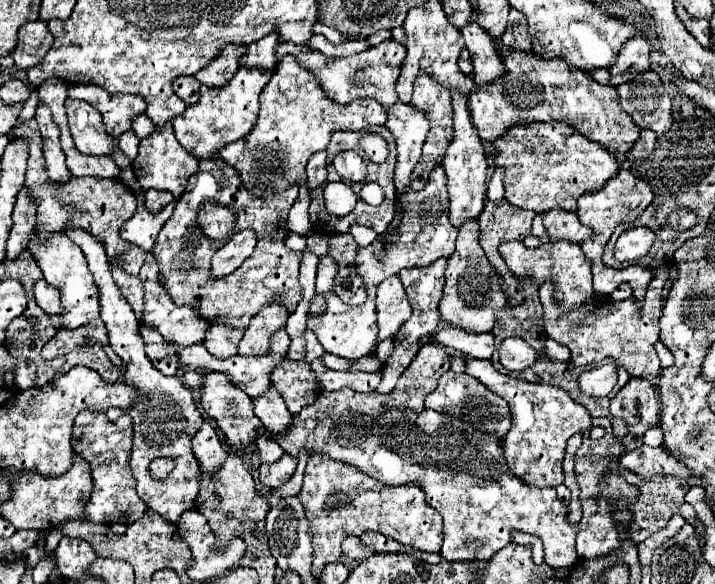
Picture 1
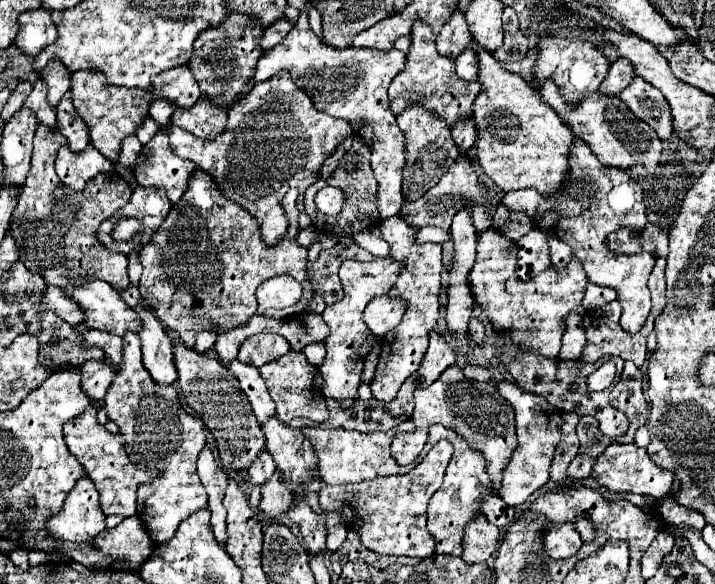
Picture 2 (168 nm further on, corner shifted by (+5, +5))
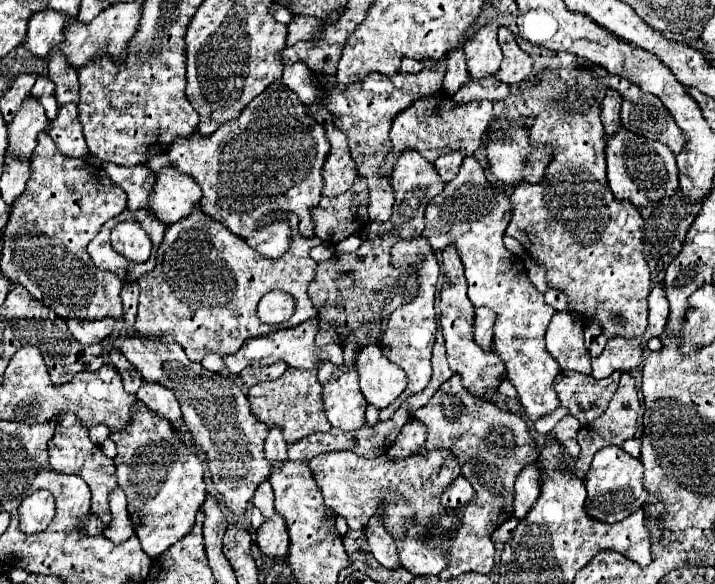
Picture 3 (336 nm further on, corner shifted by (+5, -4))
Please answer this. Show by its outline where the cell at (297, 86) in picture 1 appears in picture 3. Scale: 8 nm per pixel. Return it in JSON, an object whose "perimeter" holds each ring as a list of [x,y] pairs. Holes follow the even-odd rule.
{"perimeter":[[[271,83],[267,91],[257,95],[239,117],[231,119],[223,127],[219,127],[213,135],[201,135],[193,133],[189,137],[177,137],[169,145],[169,161],[175,165],[181,173],[191,175],[199,187],[203,189],[201,209],[211,215],[213,219],[221,221],[225,227],[229,227],[235,235],[243,237],[255,251],[259,251],[267,259],[279,259],[291,245],[291,227],[287,223],[287,217],[277,217],[275,221],[261,225],[261,221],[273,213],[289,213],[295,211],[301,221],[301,235],[313,237],[313,221],[309,215],[311,207],[317,207],[321,201],[323,191],[323,163],[329,155],[329,141],[325,135],[325,127],[317,121],[313,121],[311,115],[307,115],[305,105],[299,103],[299,97],[281,83]]]}

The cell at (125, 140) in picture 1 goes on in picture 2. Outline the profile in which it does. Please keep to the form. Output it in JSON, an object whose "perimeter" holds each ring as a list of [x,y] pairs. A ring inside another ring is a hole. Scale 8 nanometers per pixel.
{"perimeter":[[[127,136],[123,140],[121,152],[119,152],[119,162],[115,166],[123,166],[127,170],[135,170],[135,162],[137,162],[139,152],[141,152],[141,142],[135,136]]]}

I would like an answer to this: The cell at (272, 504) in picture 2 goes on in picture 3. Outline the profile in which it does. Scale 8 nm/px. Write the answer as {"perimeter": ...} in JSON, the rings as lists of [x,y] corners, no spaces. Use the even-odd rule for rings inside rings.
{"perimeter":[[[275,513],[271,519],[267,519],[257,529],[257,547],[267,555],[275,559],[285,559],[289,551],[289,535],[287,535],[287,523],[279,513]]]}

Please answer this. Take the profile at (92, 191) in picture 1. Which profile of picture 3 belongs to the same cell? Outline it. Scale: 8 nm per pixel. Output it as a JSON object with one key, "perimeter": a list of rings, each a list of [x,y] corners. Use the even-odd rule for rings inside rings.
{"perimeter":[[[41,131],[37,137],[37,147],[31,155],[31,177],[27,181],[27,189],[23,193],[23,199],[19,199],[19,203],[15,205],[15,209],[11,209],[7,227],[3,229],[5,243],[1,251],[1,271],[7,271],[7,279],[11,283],[27,287],[27,291],[31,291],[35,299],[51,307],[61,319],[121,319],[123,305],[119,293],[123,281],[111,271],[97,269],[91,257],[87,255],[87,245],[99,233],[101,225],[111,217],[119,215],[125,207],[125,191],[121,187],[115,187],[115,183],[107,179],[105,171],[99,165],[89,165],[87,161],[63,155],[55,147],[53,139],[45,131]]]}

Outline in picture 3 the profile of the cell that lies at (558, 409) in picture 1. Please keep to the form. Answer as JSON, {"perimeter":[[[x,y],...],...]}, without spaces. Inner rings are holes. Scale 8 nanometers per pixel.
{"perimeter":[[[535,463],[525,465],[515,481],[515,499],[513,499],[513,517],[523,519],[531,505],[541,493],[541,471]]]}

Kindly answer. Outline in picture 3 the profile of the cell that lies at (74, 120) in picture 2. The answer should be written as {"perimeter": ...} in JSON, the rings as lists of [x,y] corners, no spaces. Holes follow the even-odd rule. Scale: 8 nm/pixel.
{"perimeter":[[[67,103],[67,105],[59,107],[59,115],[57,115],[55,123],[49,125],[47,133],[51,135],[51,139],[55,141],[55,145],[59,147],[59,151],[63,155],[87,159],[89,151],[87,151],[87,145],[83,139],[81,123],[77,119],[77,105],[75,103]]]}

